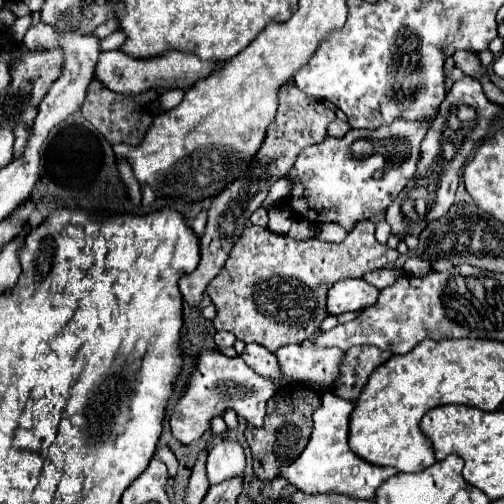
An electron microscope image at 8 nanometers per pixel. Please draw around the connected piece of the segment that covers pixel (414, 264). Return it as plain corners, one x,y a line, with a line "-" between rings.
408,257
408,261
404,263
404,271
414,277
424,277
430,271
430,263
420,257

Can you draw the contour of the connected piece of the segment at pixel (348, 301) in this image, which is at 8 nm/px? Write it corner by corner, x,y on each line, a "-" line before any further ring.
344,279
328,291
328,313
340,315
346,311
360,311
376,303
378,289
364,279

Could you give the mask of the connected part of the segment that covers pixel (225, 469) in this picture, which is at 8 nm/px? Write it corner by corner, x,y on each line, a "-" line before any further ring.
224,439
208,453
208,461
206,461
208,483
216,485
220,481
240,477
244,473
244,467
246,467
246,459
242,447
236,441

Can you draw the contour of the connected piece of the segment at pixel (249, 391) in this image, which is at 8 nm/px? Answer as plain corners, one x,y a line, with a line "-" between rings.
202,349
198,355
198,363
194,365
186,381
186,389
176,399
174,413
170,417
172,435
180,443
194,443
210,427
210,421
218,415
224,415
224,411
228,409
234,409
236,415
248,425
260,427
266,415
266,401
276,393
276,389
278,385
272,379
260,377
244,363
242,357
230,359
220,351

